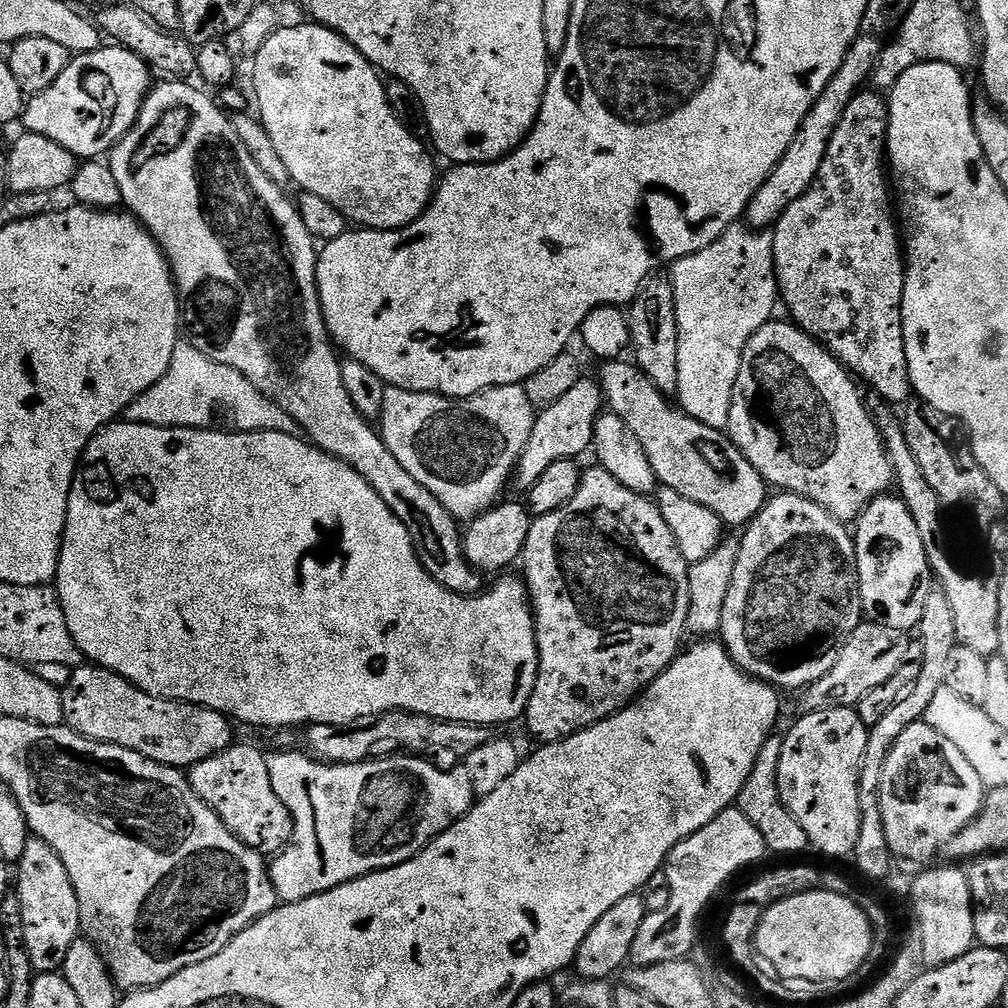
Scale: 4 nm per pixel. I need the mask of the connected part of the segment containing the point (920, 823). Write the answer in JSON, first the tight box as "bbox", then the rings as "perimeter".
{"bbox":[880,723,986,860],"perimeter":[[[918,723],[894,742],[882,770],[880,805],[886,842],[893,857],[928,860],[951,842],[980,813],[986,789],[978,770],[966,762],[962,750],[929,724]]]}

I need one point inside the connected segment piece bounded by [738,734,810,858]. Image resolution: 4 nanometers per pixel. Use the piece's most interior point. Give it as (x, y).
(760, 800)

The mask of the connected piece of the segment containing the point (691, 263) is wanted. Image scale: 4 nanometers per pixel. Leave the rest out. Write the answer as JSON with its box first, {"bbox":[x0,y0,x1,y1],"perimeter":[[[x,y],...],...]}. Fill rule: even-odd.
{"bbox":[670,222,778,429],"perimeter":[[[744,222],[731,224],[722,238],[710,242],[706,250],[698,250],[681,260],[675,260],[670,265],[670,279],[678,318],[678,386],[675,395],[680,396],[679,407],[692,418],[698,418],[698,422],[706,422],[706,426],[727,429],[742,354],[753,334],[773,319],[772,311],[776,304],[778,308],[772,232],[757,230]]]}

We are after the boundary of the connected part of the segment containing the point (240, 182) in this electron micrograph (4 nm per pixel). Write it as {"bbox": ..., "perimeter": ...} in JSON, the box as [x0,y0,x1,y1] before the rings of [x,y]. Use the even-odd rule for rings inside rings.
{"bbox":[110,78,485,595],"perimeter":[[[168,78],[163,82],[165,84],[157,83],[148,93],[134,126],[112,147],[110,163],[114,170],[114,178],[118,181],[118,190],[122,190],[123,207],[135,216],[144,225],[144,229],[160,243],[160,248],[164,251],[165,258],[168,259],[168,265],[172,268],[172,279],[176,282],[176,295],[180,297],[180,323],[187,343],[192,344],[198,350],[202,350],[202,354],[206,354],[206,358],[241,372],[258,391],[276,403],[295,422],[297,429],[315,447],[321,448],[322,451],[330,453],[331,456],[342,462],[346,462],[351,468],[356,468],[358,474],[362,474],[362,478],[366,478],[366,482],[370,482],[370,486],[374,486],[374,490],[380,495],[382,502],[386,502],[386,506],[390,506],[390,510],[400,519],[402,526],[406,526],[406,530],[416,547],[418,558],[430,574],[430,578],[434,578],[434,582],[446,586],[446,590],[450,590],[454,594],[477,595],[485,587],[485,577],[473,568],[472,563],[466,558],[462,532],[458,527],[456,517],[448,513],[446,506],[442,506],[442,502],[438,502],[438,498],[434,498],[434,494],[430,494],[430,490],[426,490],[426,486],[422,486],[422,482],[414,482],[414,478],[410,478],[410,474],[406,474],[406,470],[402,470],[402,462],[398,462],[398,458],[394,458],[394,454],[390,454],[390,450],[384,445],[384,439],[380,436],[379,431],[354,408],[354,403],[350,402],[350,397],[342,382],[342,370],[340,369],[342,360],[334,347],[332,337],[328,334],[328,327],[324,321],[322,306],[320,305],[320,295],[316,285],[318,244],[312,239],[310,230],[306,230],[300,212],[296,209],[296,205],[290,196],[288,200],[287,195],[289,193],[285,189],[279,188],[274,182],[270,182],[270,178],[266,178],[266,174],[262,174],[258,162],[254,162],[254,158],[250,158],[250,153],[246,151],[246,146],[242,146],[242,138],[238,138],[229,113],[212,96],[208,97],[207,91],[204,91],[205,93],[199,92],[192,85],[192,82],[185,82],[180,78]]]}

